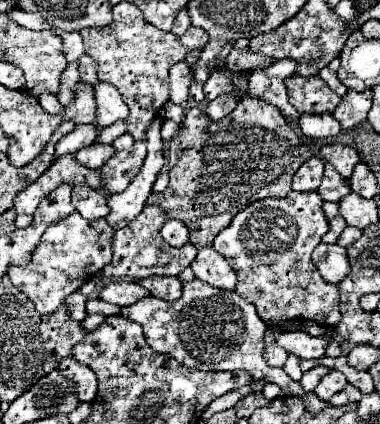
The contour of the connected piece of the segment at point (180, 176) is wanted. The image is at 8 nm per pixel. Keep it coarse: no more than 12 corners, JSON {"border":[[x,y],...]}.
{"border":[[190,107],[148,205],[212,245],[312,149],[280,111]]}

